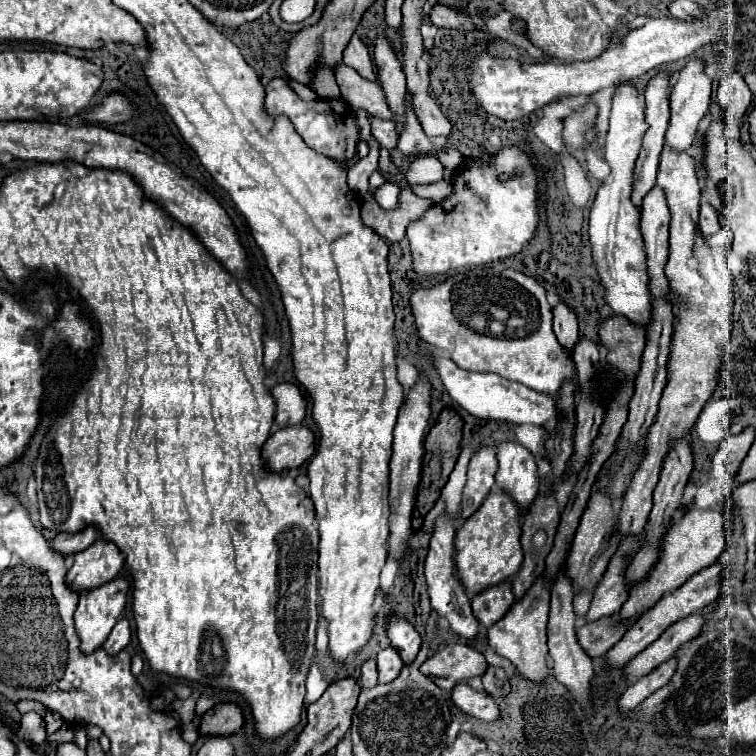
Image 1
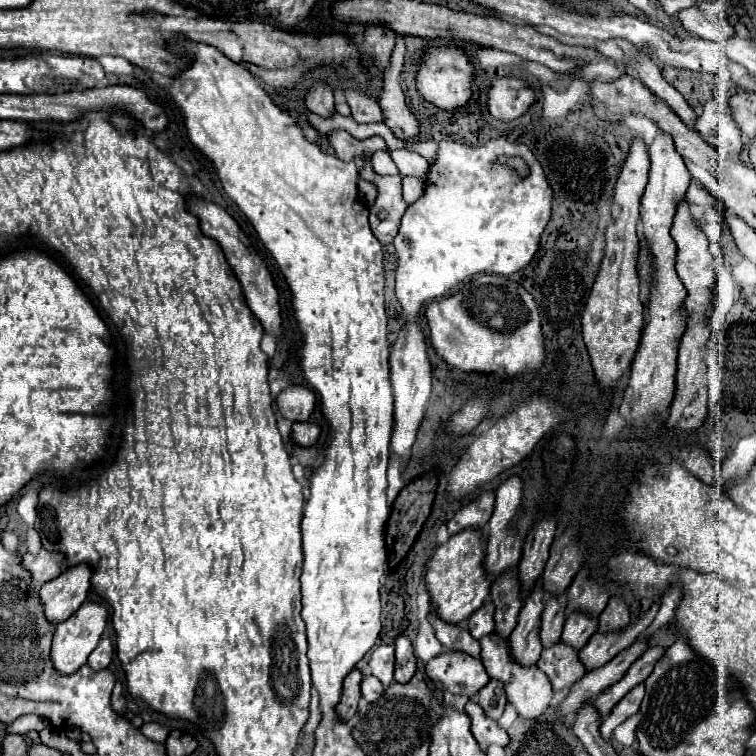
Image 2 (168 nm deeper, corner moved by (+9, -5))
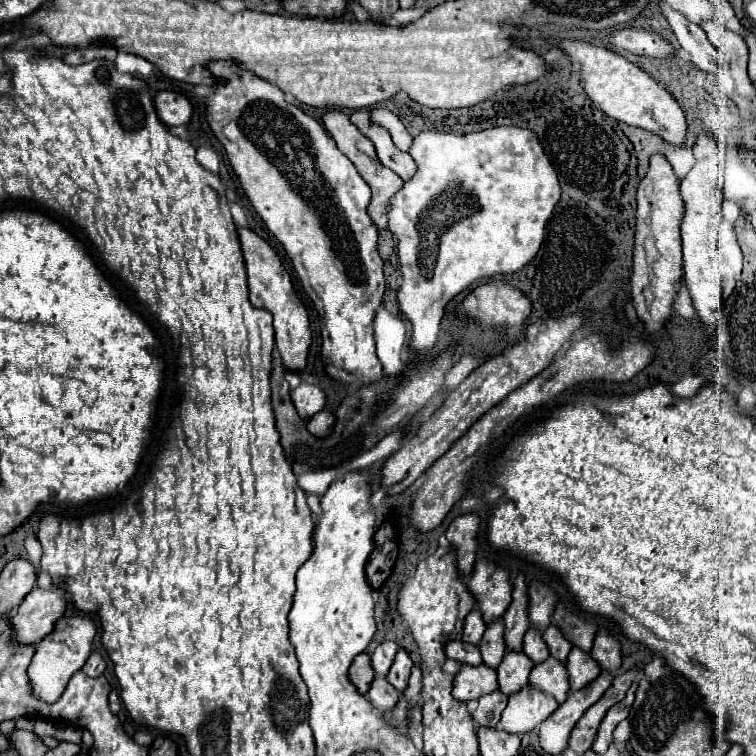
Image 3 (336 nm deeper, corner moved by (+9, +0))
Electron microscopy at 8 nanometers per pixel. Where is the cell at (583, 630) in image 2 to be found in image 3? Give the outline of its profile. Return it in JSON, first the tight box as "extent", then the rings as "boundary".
{"extent":[545,623,573,661],"boundary":[[[551,623],[545,629],[545,641],[547,641],[549,649],[551,649],[551,655],[557,657],[559,661],[565,661],[567,655],[569,655],[569,651],[573,649],[573,643],[563,635],[563,631],[555,623]]]}

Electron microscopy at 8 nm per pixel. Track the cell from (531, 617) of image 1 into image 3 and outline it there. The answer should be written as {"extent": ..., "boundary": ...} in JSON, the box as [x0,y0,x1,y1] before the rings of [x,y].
{"extent":[501,683,559,733],"boundary":[[[527,683],[521,691],[509,695],[509,703],[501,717],[503,729],[509,733],[527,733],[545,721],[557,707],[559,703],[551,695]]]}

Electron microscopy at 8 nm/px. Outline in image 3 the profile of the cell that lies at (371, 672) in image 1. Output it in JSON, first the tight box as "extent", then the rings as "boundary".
{"extent":[367,677,399,713],"boundary":[[[375,677],[371,683],[371,689],[367,693],[369,701],[381,709],[383,713],[387,713],[387,709],[393,709],[393,705],[397,703],[399,691],[393,689],[393,685],[389,685],[389,681],[385,677]]]}

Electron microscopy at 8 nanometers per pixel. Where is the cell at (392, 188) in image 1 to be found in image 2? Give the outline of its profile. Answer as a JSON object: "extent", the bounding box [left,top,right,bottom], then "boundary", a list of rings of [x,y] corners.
{"extent":[359,180,377,206],"boundary":[[[359,180],[359,192],[361,192],[361,196],[363,196],[365,204],[367,204],[367,206],[373,206],[375,196],[377,196],[375,186],[373,186],[371,182],[367,182],[367,180]]]}

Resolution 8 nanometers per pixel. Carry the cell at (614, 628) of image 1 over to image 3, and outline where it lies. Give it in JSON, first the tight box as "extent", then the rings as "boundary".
{"extent":[529,657,569,703],"boundary":[[[547,657],[543,663],[533,667],[533,673],[529,675],[529,681],[537,685],[541,691],[553,695],[559,703],[567,699],[569,693],[569,673],[563,661],[557,661],[555,657]]]}

